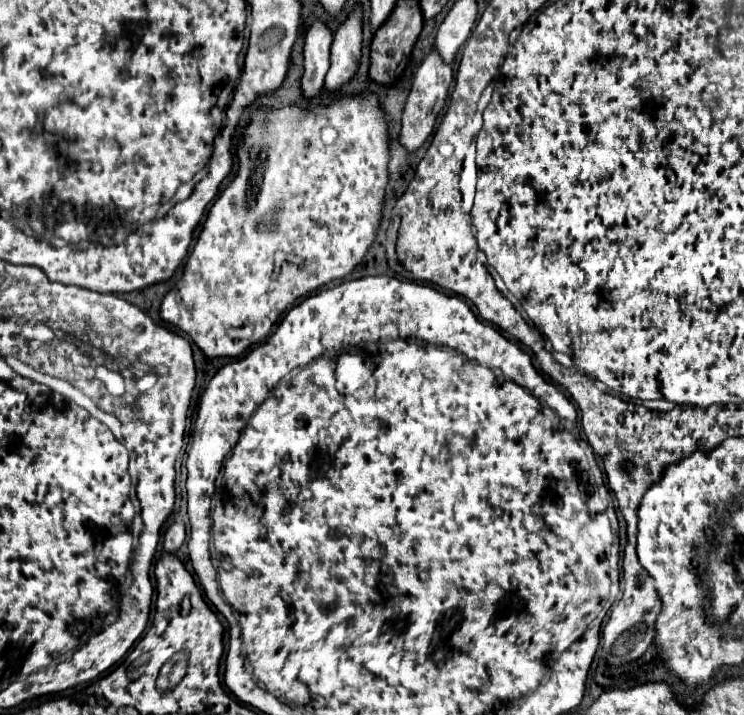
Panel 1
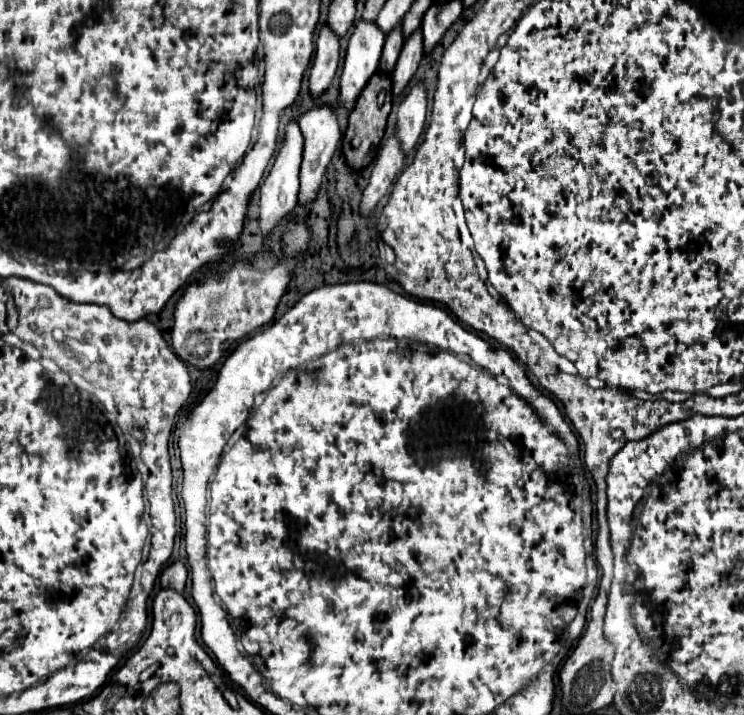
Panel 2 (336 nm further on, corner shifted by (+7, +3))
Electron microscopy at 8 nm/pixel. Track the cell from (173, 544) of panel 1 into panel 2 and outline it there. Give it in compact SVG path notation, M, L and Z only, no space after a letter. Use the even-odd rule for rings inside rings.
M174 560L170 566L164 568L164 572L160 576L160 584L162 584L162 588L174 588L174 590L182 592L186 586L186 576L188 576L188 572L186 572L184 562Z

